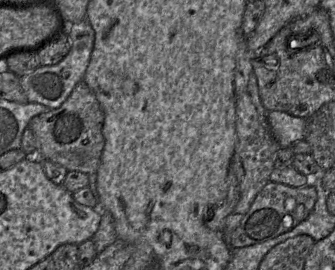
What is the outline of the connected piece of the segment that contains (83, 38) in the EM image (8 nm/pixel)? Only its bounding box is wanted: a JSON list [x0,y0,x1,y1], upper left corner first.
[19,19,95,109]

